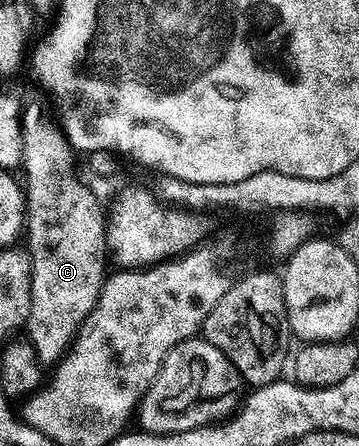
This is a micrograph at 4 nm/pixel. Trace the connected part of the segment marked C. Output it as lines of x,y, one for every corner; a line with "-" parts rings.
32,106
29,110
27,107
23,111
22,171
28,176
26,249
32,256
26,338
44,368
55,367
71,351
77,335
100,301
106,277
104,261
110,258
106,214
104,218
99,200
76,179
72,171
74,151
61,131
53,123
52,126
38,107

